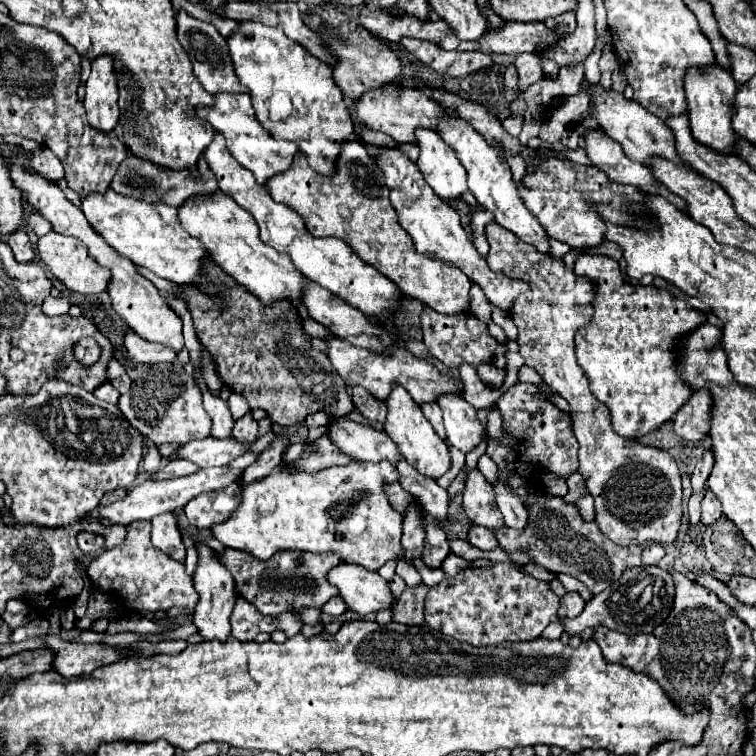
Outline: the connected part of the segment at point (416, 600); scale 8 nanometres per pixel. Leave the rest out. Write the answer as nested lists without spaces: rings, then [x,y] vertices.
[[[418,584],[414,588],[406,588],[392,608],[394,622],[408,624],[408,626],[420,626],[424,624],[424,598],[428,594],[426,584]]]

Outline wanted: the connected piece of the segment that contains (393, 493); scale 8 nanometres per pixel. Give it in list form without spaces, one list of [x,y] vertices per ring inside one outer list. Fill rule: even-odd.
[[[388,484],[388,486],[386,486],[386,494],[388,494],[390,504],[392,504],[400,514],[404,514],[404,510],[406,510],[406,506],[410,504],[412,496],[410,496],[400,484]]]

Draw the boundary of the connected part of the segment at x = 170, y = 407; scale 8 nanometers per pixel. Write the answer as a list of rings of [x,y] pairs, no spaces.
[[[126,364],[128,376],[132,378],[130,392],[122,394],[118,400],[118,408],[126,416],[126,420],[144,436],[148,436],[156,446],[172,442],[186,444],[190,440],[202,440],[210,436],[210,416],[202,408],[200,388],[194,378],[186,374],[182,364]]]

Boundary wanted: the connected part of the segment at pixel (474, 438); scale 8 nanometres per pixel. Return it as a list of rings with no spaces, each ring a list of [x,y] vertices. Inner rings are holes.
[[[442,394],[442,398],[438,398],[438,406],[444,412],[446,440],[450,446],[466,454],[480,444],[484,428],[476,418],[474,406],[470,406],[464,398],[458,398],[458,394]]]

